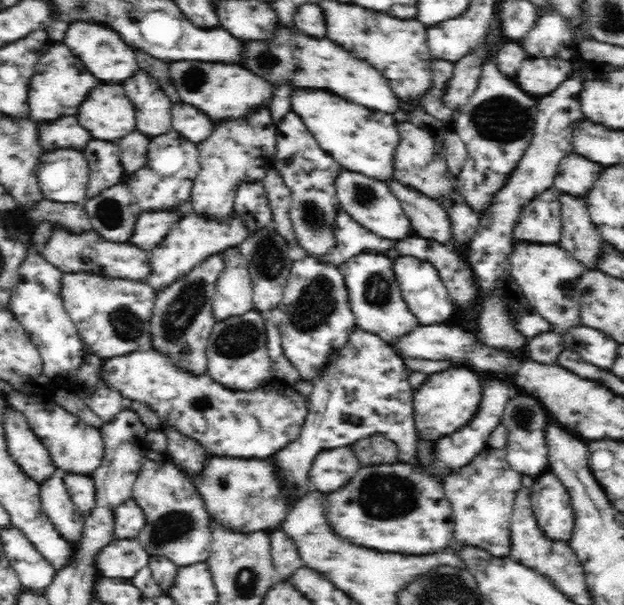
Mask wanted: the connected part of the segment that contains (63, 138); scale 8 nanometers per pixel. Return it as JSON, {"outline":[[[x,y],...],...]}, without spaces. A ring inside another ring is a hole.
{"outline":[[[63,117],[53,123],[43,123],[43,153],[50,152],[51,147],[85,147],[91,135],[79,125],[75,117]],[[47,145],[47,147],[45,147]]]}

